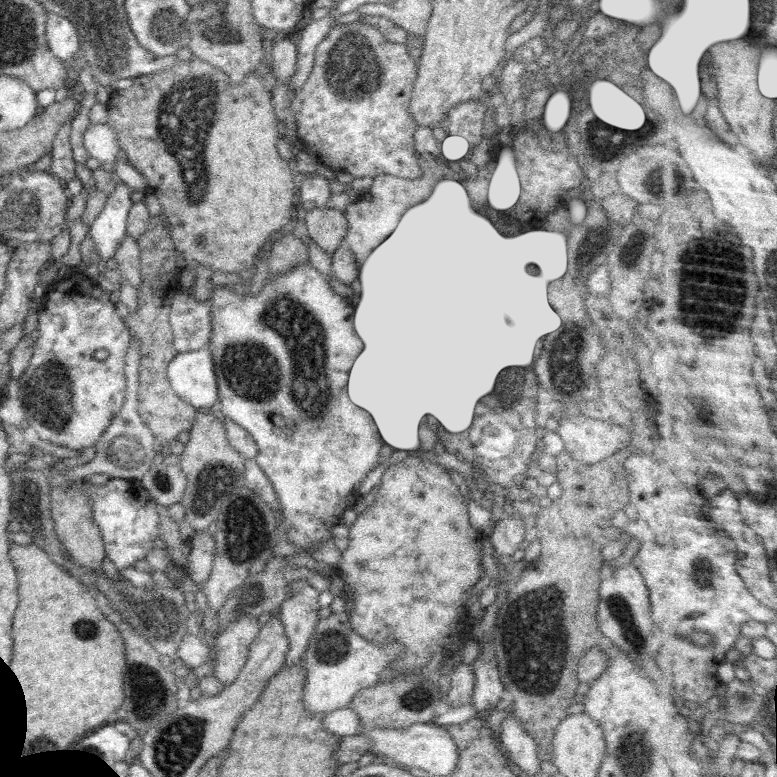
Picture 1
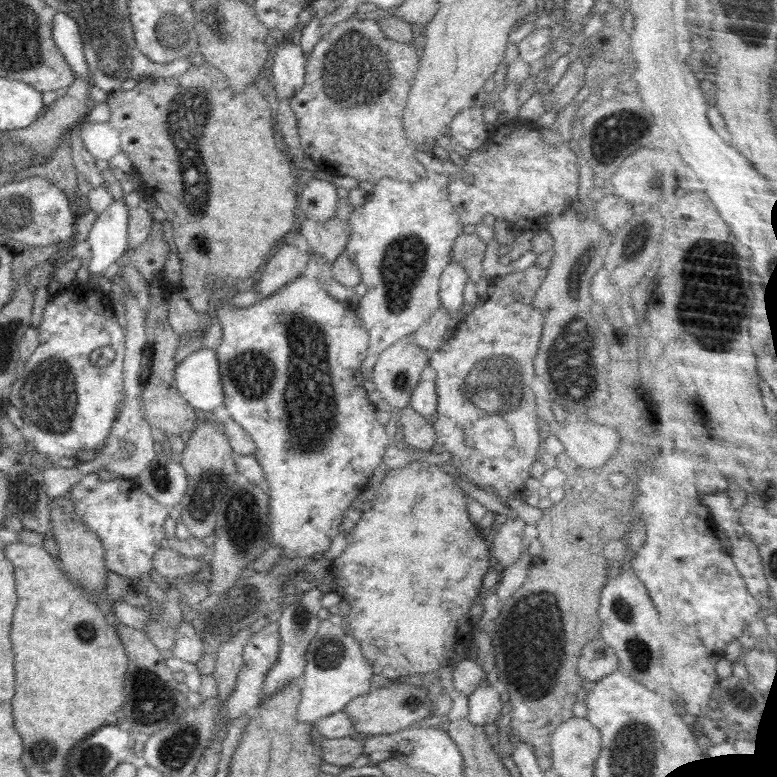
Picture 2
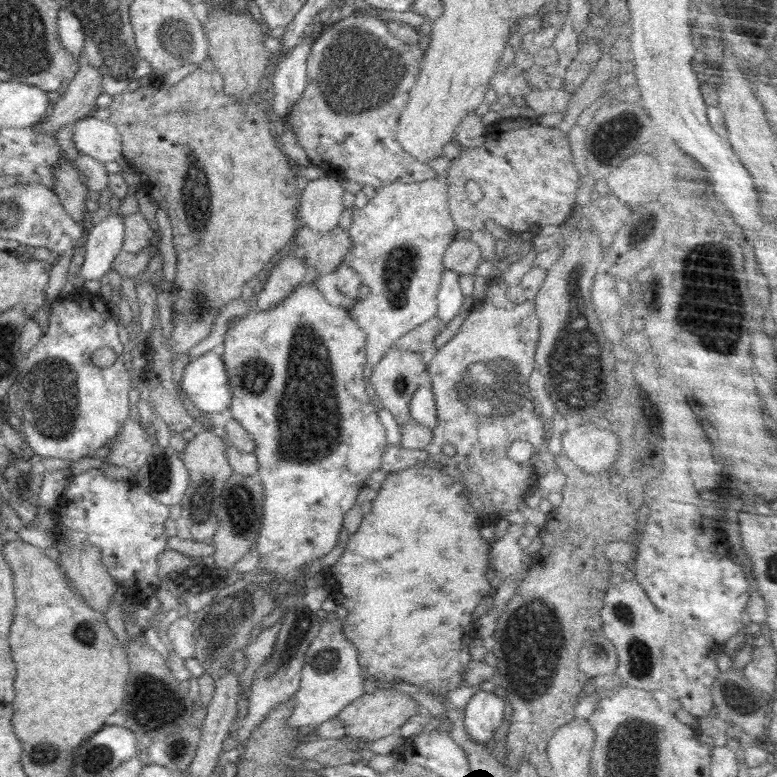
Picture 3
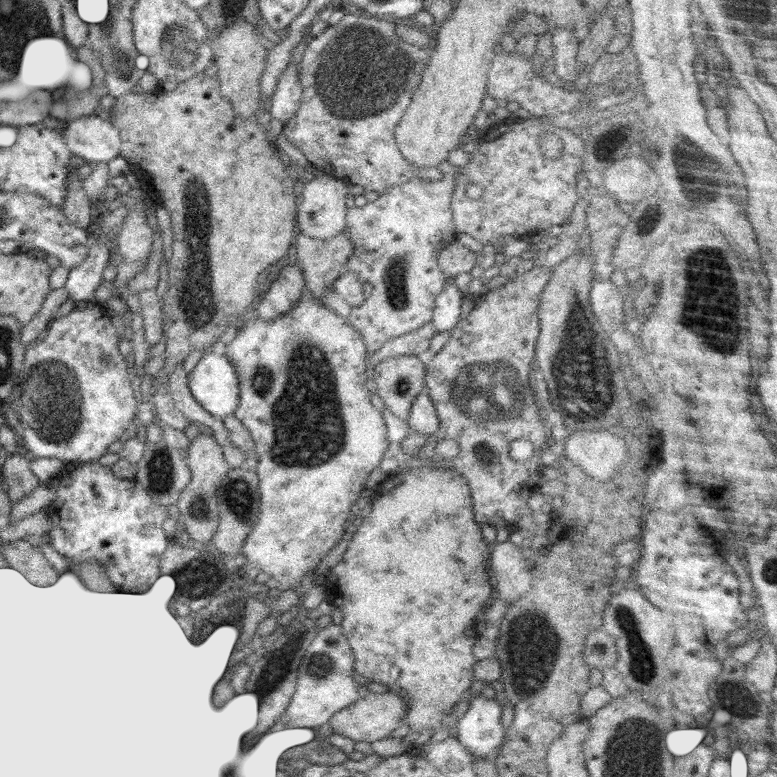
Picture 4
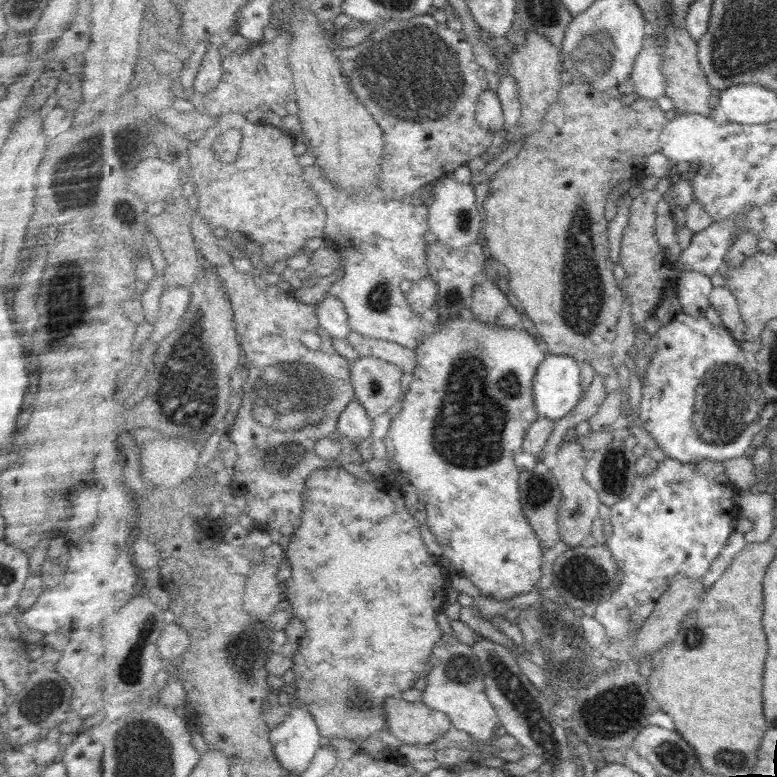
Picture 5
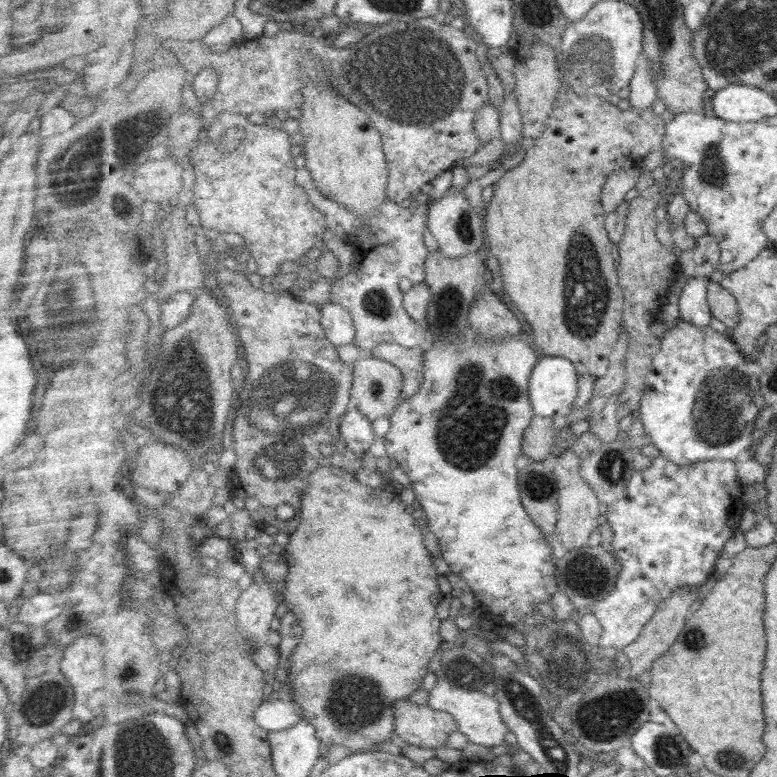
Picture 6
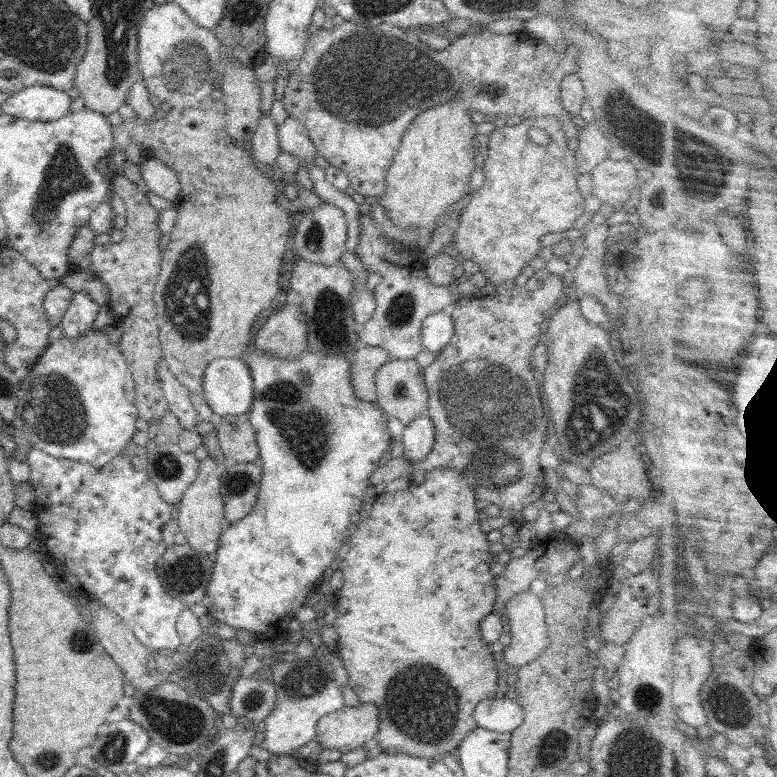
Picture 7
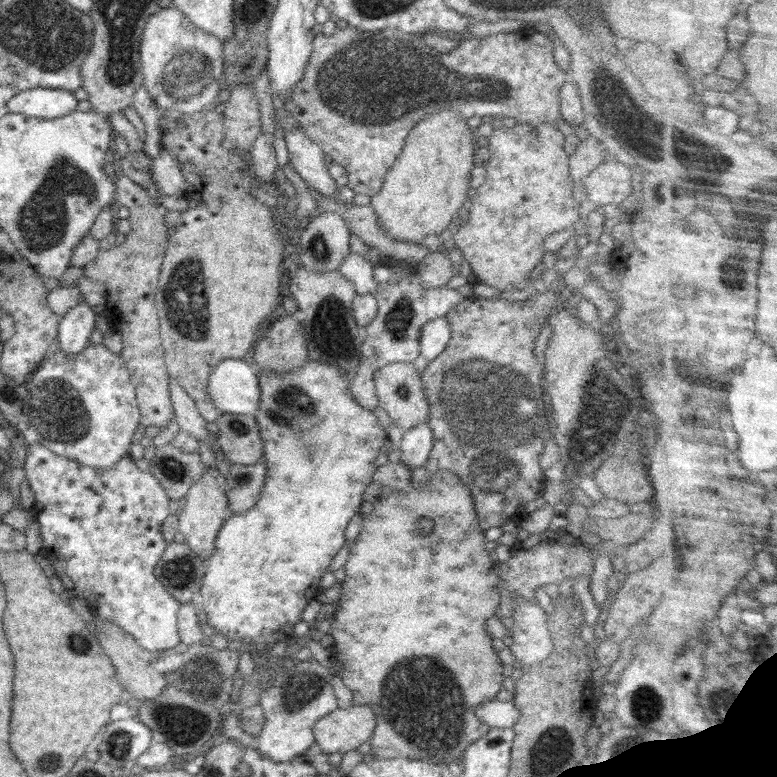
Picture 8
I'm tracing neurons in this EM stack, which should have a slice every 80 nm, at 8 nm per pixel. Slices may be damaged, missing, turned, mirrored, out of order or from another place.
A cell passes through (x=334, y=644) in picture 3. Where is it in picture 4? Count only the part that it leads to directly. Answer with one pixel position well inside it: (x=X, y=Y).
(x=325, y=683)

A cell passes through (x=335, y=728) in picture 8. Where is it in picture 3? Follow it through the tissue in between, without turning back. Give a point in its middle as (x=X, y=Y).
(x=375, y=716)

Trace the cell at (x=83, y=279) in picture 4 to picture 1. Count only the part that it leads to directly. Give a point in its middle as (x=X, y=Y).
(x=107, y=232)

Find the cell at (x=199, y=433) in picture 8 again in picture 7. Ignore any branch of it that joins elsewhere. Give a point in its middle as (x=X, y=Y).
(x=179, y=397)

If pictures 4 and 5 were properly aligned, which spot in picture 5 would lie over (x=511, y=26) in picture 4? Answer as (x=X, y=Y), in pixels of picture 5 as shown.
(x=265, y=26)

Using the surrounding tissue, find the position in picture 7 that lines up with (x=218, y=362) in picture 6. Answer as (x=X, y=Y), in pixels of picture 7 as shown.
(x=558, y=362)

